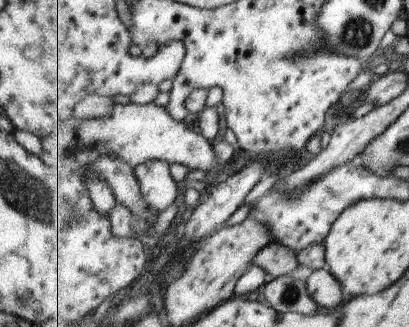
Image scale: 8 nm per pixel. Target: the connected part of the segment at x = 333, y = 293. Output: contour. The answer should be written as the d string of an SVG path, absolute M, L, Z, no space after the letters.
M328 267L313 271L306 284L310 296L320 307L337 308L343 302L342 285Z

